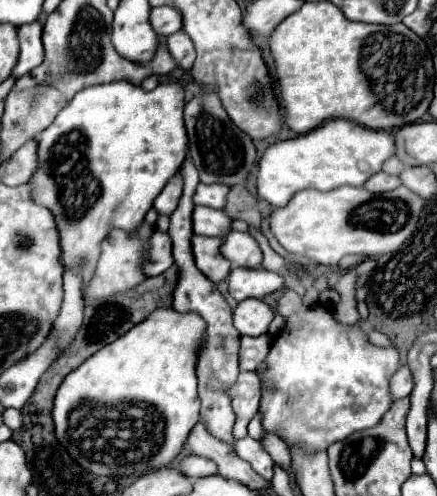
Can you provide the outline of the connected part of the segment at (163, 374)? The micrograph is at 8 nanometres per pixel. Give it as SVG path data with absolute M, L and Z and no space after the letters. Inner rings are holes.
M173 307L155 309L129 333L101 347L71 371L57 389L53 407L57 439L69 455L87 471L105 477L143 475L143 471L169 465L199 421L197 345L201 337L205 337L205 321L195 313L177 313Z

